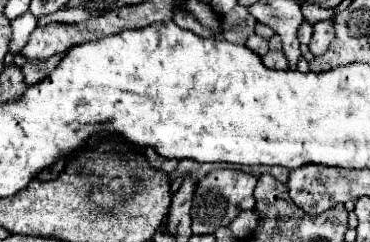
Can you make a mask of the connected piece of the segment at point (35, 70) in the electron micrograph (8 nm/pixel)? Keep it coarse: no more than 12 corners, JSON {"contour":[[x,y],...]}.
{"contour":[[66,53],[26,61],[26,83],[36,85],[54,71]]}

